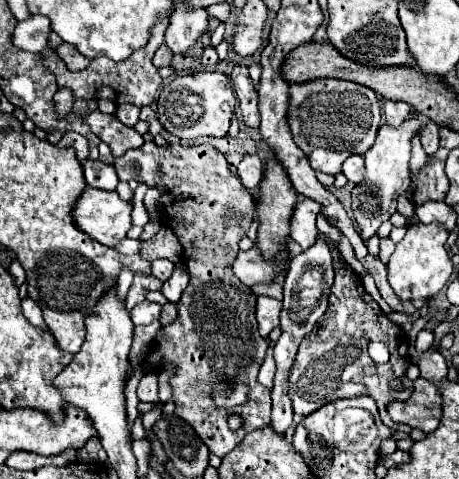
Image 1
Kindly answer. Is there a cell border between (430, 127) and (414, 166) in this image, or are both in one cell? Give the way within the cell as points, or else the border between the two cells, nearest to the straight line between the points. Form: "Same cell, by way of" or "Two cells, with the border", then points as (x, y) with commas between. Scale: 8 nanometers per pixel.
Two cells, with the border (419, 135), (423, 150), (425, 151), (425, 154), (427, 154), (428, 157)

